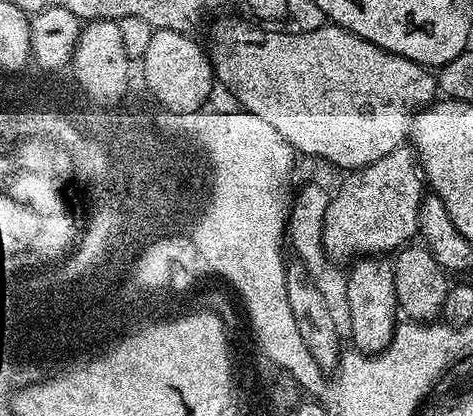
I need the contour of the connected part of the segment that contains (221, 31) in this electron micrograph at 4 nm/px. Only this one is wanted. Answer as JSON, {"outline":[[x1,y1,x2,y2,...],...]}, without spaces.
{"outline":[[226,18,215,24,214,39,208,45,215,79,234,93,233,101,241,109,272,124,272,128,276,128,276,132,280,132,282,139,299,155,323,158,334,166,343,166,346,172,357,170,399,149,407,141,410,119,416,111,435,101,436,78,427,67,399,54,390,54,342,26,325,24,315,30,285,34,282,30,274,30,278,28,250,22,242,18]]}

